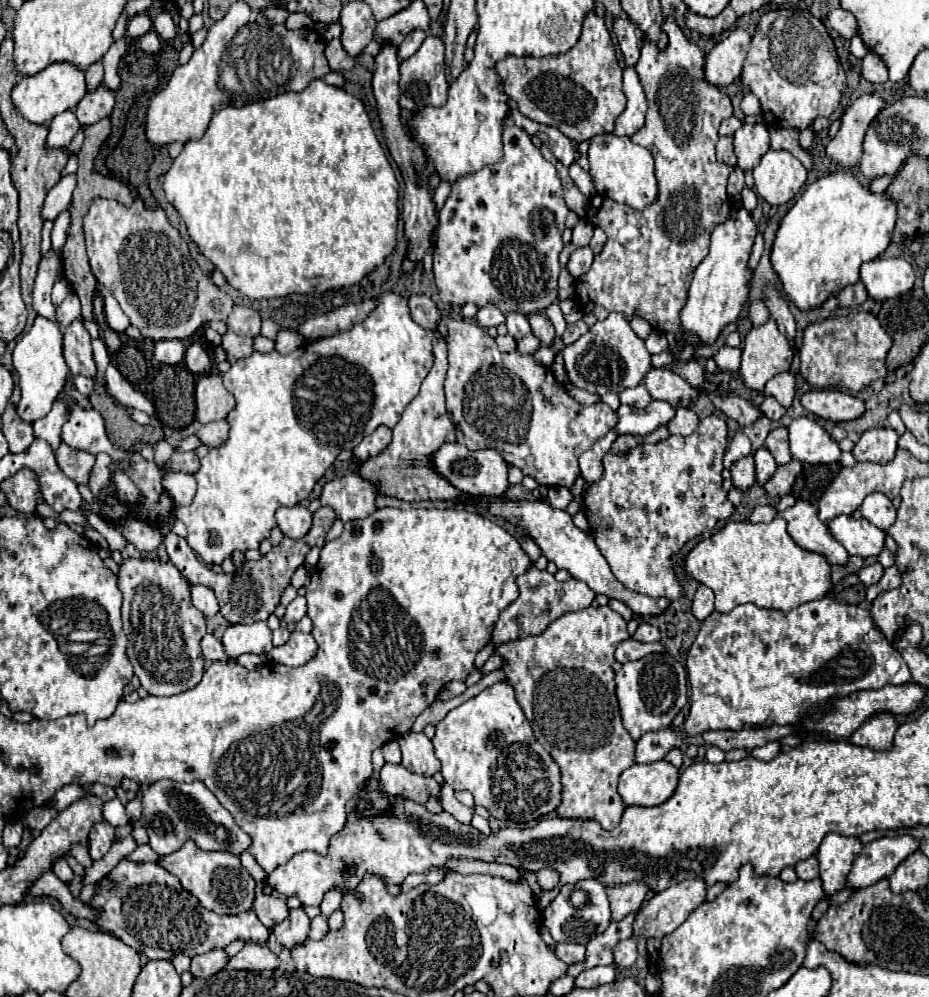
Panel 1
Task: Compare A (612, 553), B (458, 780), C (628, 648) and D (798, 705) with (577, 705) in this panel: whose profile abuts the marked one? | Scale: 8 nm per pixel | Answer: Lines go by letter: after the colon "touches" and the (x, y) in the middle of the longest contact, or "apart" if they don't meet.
A: apart
B: touches (537, 740)
C: touches (618, 645)
D: touches (634, 752)

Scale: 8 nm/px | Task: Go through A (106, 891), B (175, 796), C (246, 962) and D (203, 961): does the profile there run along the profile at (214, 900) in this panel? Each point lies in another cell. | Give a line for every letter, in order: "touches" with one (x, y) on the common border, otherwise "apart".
A: touches (195, 896)
B: touches (200, 848)
C: apart
D: apart

